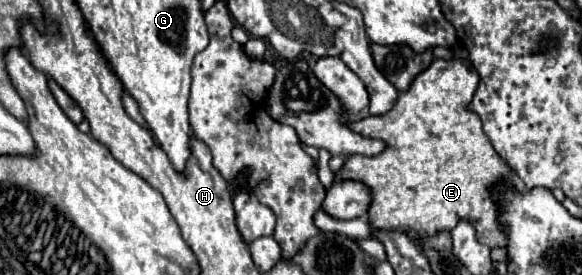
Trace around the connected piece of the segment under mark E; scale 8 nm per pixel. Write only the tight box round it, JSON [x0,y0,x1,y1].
[336,58,512,248]

